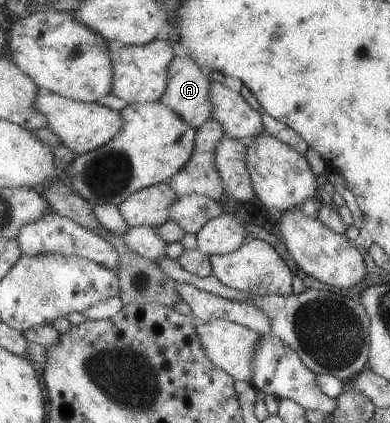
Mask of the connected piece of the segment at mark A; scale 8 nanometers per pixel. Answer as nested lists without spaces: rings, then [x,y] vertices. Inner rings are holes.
[[[174,56],[168,70],[168,88],[159,103],[198,128],[210,118],[210,76],[194,62],[193,57]]]

